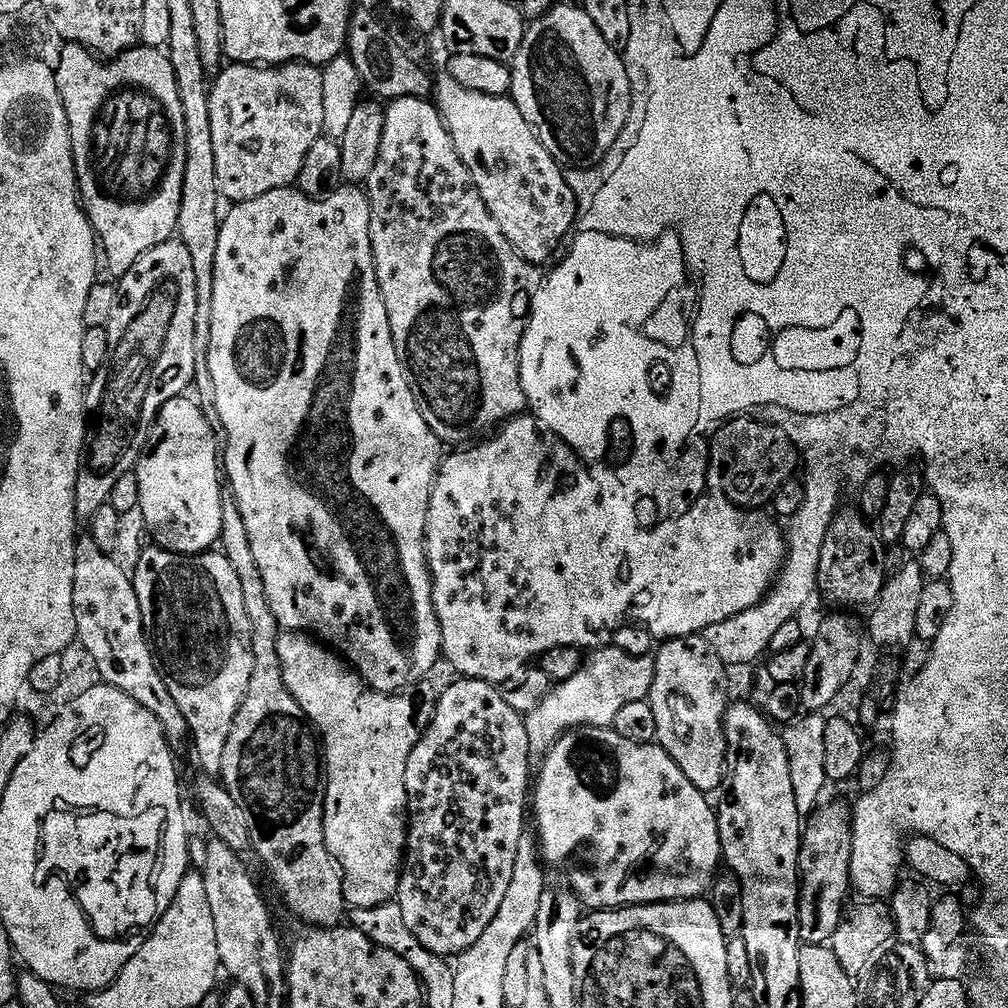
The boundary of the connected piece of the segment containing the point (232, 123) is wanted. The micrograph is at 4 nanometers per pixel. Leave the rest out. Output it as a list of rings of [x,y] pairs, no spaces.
[[[293,62],[279,66],[253,66],[250,64],[232,64],[221,74],[211,85],[209,94],[209,118],[210,134],[213,135],[214,170],[217,174],[217,190],[221,197],[228,202],[239,202],[242,200],[253,200],[262,194],[270,194],[270,190],[279,188],[290,188],[297,183],[300,177],[300,170],[307,160],[307,154],[314,142],[318,142],[323,131],[323,71],[314,64],[302,64]]]

